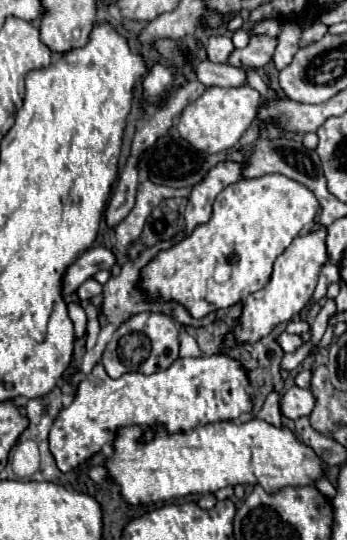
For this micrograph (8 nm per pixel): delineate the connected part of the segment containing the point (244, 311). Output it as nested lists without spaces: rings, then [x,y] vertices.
[[[313,223],[309,227],[309,231],[311,233],[307,233],[307,235],[297,235],[293,239],[293,243],[277,257],[269,283],[261,291],[251,293],[243,301],[239,319],[235,321],[235,325],[223,337],[225,347],[257,343],[261,337],[267,337],[279,323],[291,321],[293,315],[299,313],[307,305],[307,301],[311,299],[311,295],[315,291],[319,269],[327,261],[325,227],[319,225],[319,223]]]

